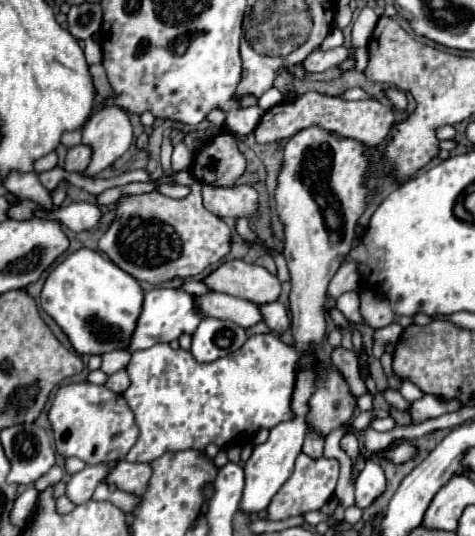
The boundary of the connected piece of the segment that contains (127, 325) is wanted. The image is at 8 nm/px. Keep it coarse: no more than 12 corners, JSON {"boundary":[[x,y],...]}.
{"boundary":[[99,252],[67,256],[43,310],[81,356],[127,350],[141,284]]}

